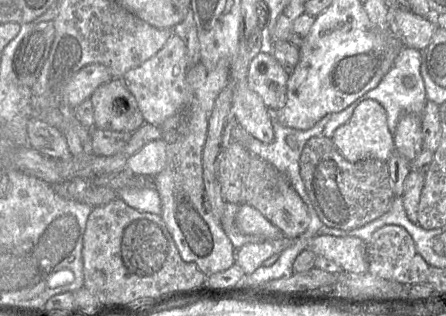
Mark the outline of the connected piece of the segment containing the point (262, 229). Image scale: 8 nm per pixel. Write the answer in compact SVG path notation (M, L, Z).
M249 204L239 205L235 224L242 233L263 237L265 240L285 237L278 227L273 225L259 210Z

